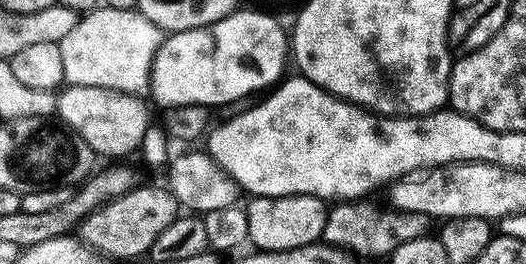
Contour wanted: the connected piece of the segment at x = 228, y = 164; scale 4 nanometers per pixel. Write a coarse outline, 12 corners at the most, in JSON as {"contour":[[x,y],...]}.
{"contour":[[299,74],[207,133],[252,196],[352,202],[475,162],[460,112],[381,116]]}

